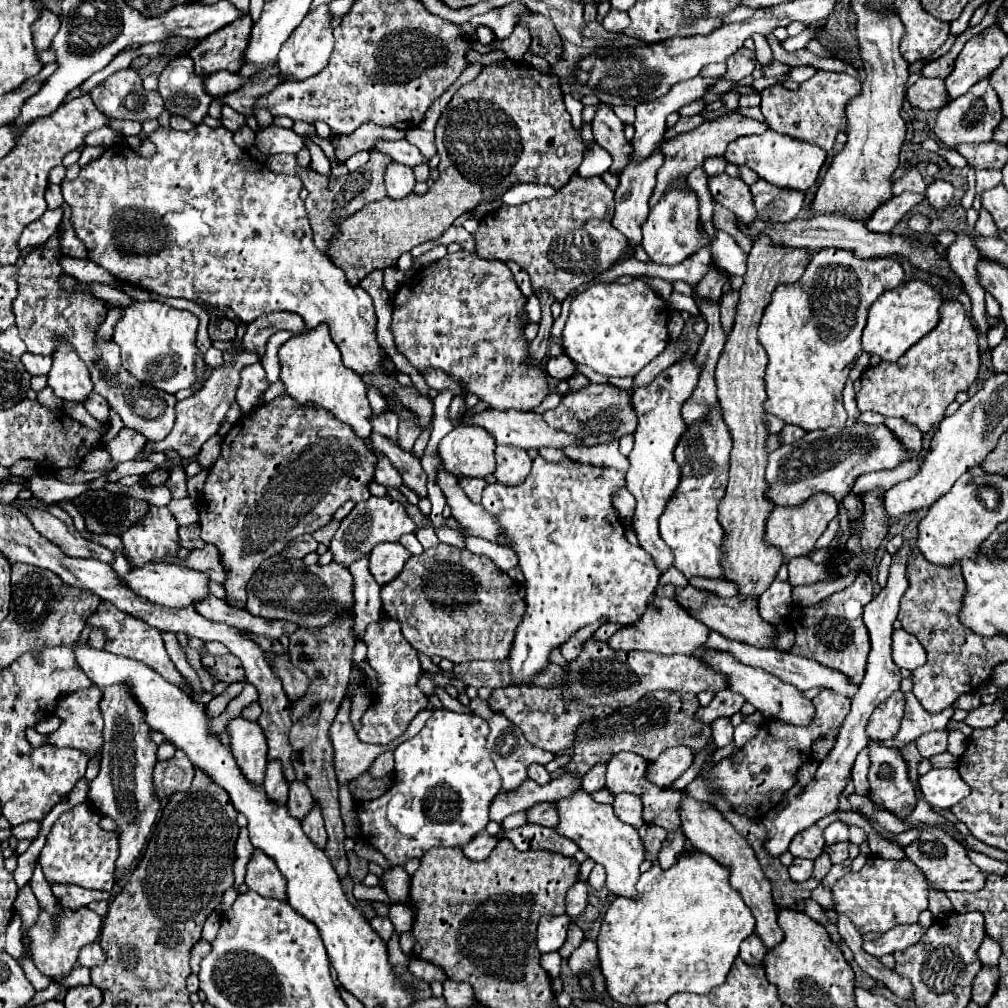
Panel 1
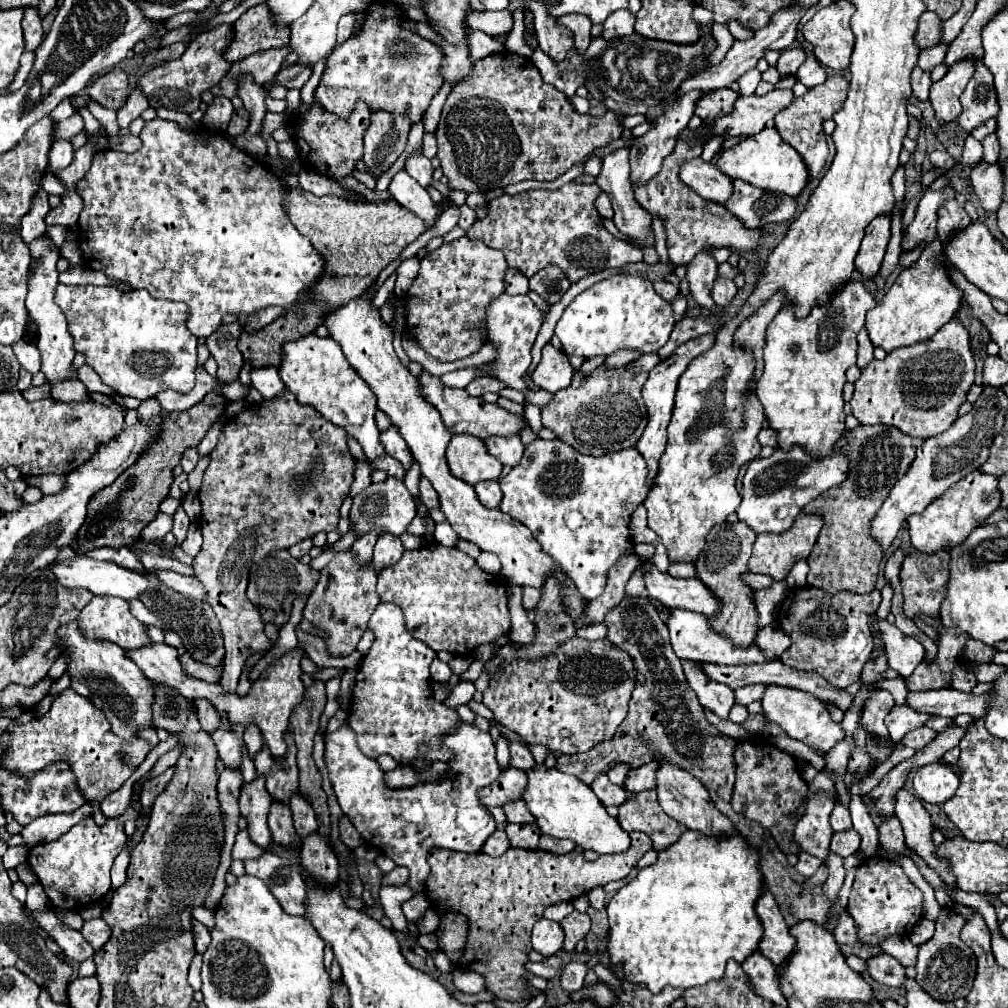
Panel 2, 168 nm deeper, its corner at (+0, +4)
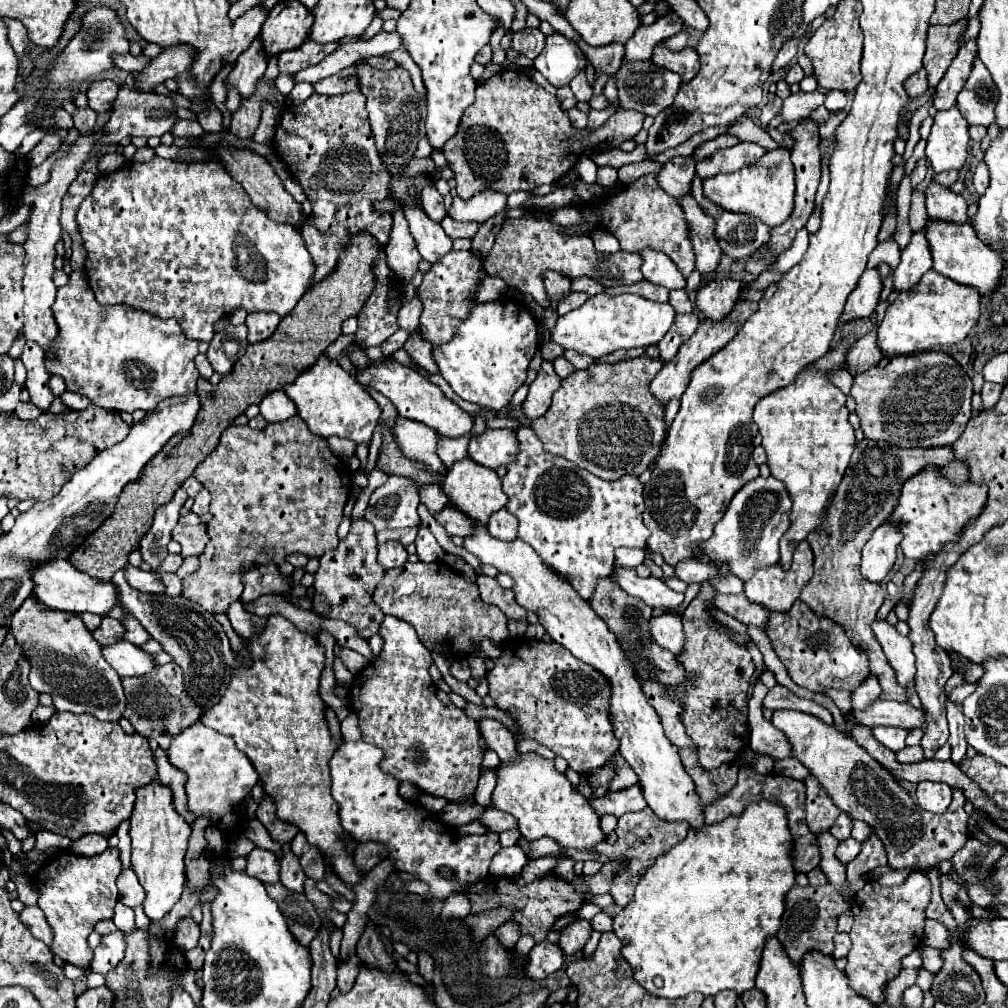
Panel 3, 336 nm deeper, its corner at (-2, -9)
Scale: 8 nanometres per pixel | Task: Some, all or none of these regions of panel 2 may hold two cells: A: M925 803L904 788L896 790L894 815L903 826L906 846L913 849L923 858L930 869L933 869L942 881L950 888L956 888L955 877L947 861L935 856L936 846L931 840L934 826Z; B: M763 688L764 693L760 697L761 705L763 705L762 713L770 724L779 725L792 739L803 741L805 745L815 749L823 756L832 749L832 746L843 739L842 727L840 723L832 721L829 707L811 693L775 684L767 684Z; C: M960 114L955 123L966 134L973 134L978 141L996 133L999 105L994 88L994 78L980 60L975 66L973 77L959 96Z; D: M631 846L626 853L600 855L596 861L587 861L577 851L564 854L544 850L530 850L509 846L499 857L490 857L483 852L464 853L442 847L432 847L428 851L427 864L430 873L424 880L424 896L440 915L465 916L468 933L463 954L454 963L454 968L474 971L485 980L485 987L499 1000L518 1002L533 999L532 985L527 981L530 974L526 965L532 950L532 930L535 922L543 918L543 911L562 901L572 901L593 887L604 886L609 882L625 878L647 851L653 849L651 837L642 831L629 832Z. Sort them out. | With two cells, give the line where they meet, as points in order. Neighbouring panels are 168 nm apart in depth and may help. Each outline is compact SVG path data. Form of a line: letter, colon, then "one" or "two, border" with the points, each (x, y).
A: one
B: one
C: two, border (996, 118), (992, 117), (985, 120), (972, 133)
D: one

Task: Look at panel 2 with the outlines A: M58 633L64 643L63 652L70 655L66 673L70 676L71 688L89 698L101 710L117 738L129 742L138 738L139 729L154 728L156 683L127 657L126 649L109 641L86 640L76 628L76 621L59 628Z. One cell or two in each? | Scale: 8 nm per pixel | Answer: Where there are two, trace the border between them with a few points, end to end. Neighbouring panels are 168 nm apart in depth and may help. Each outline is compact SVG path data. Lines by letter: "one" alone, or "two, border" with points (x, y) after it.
A: one

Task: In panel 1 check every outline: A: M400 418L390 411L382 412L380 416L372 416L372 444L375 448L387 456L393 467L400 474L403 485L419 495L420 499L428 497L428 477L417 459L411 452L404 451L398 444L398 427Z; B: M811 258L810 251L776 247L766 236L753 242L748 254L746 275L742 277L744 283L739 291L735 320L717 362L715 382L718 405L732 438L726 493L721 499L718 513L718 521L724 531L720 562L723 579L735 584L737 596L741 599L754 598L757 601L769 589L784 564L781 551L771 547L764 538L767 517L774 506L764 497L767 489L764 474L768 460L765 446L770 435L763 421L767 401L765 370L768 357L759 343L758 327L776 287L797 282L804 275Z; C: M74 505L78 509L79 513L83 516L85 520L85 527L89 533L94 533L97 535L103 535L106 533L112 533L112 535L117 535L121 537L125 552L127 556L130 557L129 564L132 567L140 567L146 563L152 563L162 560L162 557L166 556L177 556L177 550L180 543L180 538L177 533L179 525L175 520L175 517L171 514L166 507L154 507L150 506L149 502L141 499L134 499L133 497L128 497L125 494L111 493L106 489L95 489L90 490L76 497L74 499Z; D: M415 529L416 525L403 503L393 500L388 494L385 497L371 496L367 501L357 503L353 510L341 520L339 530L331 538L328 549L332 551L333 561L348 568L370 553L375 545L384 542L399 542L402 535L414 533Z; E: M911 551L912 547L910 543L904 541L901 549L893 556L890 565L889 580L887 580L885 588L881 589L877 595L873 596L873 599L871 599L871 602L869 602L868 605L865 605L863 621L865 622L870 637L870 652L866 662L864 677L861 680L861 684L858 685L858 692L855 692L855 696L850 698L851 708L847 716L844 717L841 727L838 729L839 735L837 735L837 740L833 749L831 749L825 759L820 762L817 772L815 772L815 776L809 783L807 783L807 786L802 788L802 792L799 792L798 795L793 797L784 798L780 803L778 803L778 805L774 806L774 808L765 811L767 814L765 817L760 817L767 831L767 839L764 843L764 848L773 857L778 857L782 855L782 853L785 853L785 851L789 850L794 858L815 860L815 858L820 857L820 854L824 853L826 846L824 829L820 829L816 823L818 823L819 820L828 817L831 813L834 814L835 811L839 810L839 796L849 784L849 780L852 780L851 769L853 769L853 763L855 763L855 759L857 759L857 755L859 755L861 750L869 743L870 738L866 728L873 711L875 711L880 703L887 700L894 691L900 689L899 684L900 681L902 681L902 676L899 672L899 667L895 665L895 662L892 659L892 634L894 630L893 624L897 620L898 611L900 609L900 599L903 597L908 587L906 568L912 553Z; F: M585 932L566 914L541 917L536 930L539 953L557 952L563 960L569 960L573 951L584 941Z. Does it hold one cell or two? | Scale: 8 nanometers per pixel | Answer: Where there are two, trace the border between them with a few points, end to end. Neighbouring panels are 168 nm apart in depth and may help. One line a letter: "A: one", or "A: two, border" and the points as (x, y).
A: two, border (372, 433), (381, 434), (397, 444)
B: one
C: two, border (150, 506), (142, 517), (120, 536)
D: one
E: two, border (816, 824), (801, 830), (790, 841), (788, 849)
F: two, border (573, 921), (566, 928), (565, 940), (558, 949), (558, 952)

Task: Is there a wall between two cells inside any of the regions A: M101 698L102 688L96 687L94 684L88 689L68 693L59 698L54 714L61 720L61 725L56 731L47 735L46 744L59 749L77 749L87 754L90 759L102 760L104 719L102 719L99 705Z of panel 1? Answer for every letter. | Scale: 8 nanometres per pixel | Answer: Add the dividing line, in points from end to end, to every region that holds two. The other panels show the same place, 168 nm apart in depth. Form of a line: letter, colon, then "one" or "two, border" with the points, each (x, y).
A: one

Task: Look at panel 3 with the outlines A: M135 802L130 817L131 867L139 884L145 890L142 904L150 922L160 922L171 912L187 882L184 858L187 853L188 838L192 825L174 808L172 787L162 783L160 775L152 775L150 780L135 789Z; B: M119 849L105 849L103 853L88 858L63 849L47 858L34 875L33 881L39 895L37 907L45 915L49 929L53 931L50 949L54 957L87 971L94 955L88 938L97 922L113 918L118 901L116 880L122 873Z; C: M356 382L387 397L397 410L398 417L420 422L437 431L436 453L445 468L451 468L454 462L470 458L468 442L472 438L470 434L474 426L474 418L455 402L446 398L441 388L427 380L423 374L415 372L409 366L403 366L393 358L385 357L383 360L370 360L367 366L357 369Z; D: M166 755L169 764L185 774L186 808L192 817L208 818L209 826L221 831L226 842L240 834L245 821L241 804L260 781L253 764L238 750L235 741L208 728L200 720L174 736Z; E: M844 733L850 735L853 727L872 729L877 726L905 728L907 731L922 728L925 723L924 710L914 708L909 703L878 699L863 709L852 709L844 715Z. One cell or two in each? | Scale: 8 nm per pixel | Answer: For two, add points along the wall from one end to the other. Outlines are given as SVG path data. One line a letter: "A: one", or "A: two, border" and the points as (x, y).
A: one
B: one
C: two, border (438, 434), (444, 434), (449, 437), (469, 434)
D: one
E: one

